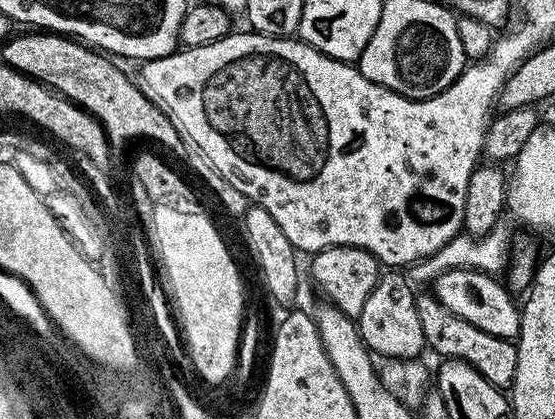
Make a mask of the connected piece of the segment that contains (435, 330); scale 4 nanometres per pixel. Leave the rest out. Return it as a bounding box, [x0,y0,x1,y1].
[417,292,517,388]

